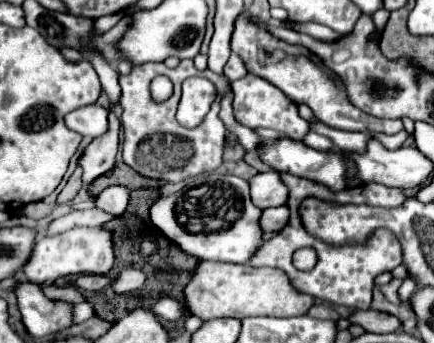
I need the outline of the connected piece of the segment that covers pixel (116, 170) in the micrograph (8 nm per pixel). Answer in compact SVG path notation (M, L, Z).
M115 163L115 167L111 171L107 171L105 175L97 177L91 185L89 185L89 195L95 197L95 193L101 193L105 187L109 185L123 185L127 189L139 189L145 181L145 177L141 177L139 173L135 173L129 165L125 163Z

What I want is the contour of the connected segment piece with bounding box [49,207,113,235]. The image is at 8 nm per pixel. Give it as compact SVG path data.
M91 207L87 211L71 211L71 213L51 221L49 235L59 235L59 233L65 233L67 229L73 229L73 227L97 227L97 225L107 223L109 219L113 219L113 215L101 213L95 207Z

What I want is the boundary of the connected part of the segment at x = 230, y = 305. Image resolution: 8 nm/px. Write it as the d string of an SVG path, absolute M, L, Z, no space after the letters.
M201 261L195 267L191 281L183 289L185 305L191 315L207 321L217 317L251 317L251 315L265 315L265 317L295 317L305 315L307 309L313 305L313 297L305 293L297 293L287 275L279 269L255 269L251 265L225 265L213 261Z

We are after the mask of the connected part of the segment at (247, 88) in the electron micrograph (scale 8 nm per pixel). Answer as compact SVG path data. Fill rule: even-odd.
M247 73L247 77L233 81L233 93L235 93L235 101L233 101L233 111L235 111L235 119L247 127L271 127L275 131L281 131L287 137L293 139L303 139L309 133L309 123L299 115L297 105L287 99L287 95L277 89L275 85L271 85L269 81Z

